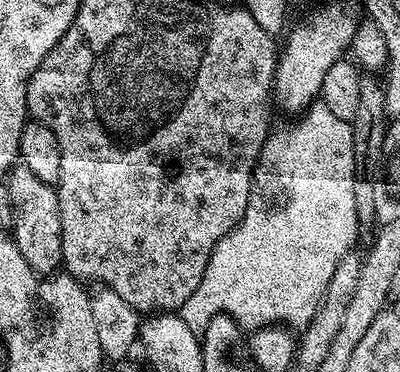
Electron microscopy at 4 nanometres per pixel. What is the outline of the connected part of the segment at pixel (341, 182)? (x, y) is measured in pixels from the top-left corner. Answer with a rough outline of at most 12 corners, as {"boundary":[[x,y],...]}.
{"boundary":[[319,101],[178,312],[307,327],[357,246],[351,122]]}

